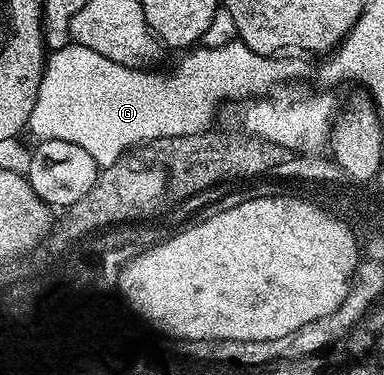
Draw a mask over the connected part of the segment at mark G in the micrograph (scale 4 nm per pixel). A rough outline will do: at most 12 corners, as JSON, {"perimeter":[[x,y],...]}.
{"perimeter":[[231,39],[169,73],[69,43],[27,128],[97,166],[304,77]]}

